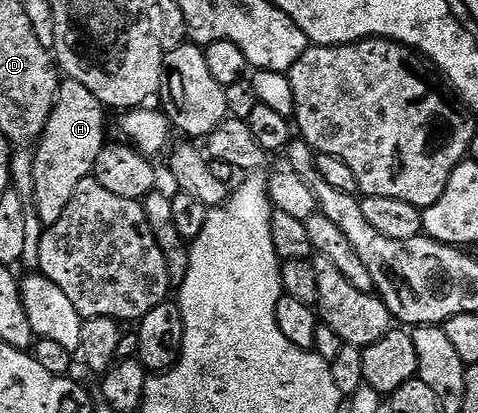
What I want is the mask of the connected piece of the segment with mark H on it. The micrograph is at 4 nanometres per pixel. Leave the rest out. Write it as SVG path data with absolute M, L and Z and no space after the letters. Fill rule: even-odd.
M68 78L60 81L51 118L33 152L31 208L42 225L59 222L59 218L63 218L63 210L67 210L71 203L79 182L92 177L95 162L107 143L105 115L105 105L99 102L99 98L95 98L95 94L91 94L91 90L87 90L87 86L83 86L83 82Z

